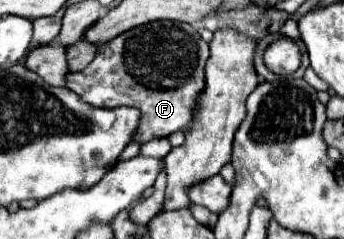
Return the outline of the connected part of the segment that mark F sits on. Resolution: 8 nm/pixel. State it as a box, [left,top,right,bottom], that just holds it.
[67,21,209,143]

